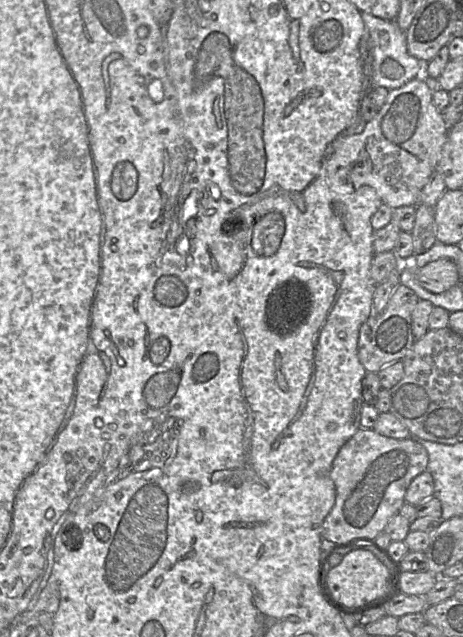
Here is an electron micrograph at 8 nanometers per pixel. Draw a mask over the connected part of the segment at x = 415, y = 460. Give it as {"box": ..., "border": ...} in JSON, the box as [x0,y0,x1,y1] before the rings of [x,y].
{"box":[322,428,428,543],"border":[[[359,428],[335,457],[331,479],[335,484],[335,503],[322,525],[322,538],[333,543],[357,537],[376,537],[389,519],[403,506],[411,481],[427,471],[428,453],[412,439],[394,439],[373,429]]]}

